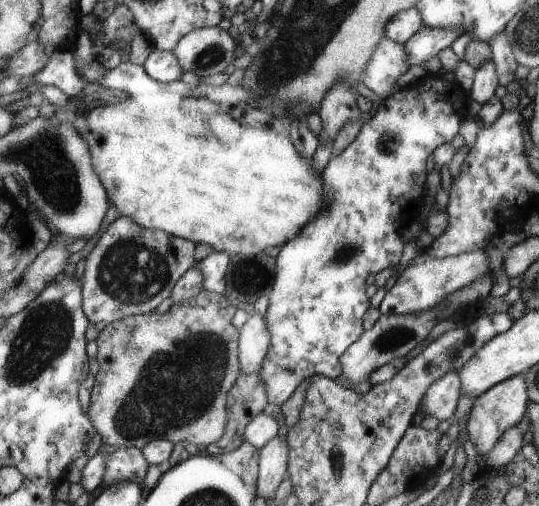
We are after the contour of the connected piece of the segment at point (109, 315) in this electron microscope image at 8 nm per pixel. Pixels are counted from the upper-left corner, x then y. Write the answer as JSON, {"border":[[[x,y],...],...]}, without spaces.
{"border":[[[121,215],[110,223],[101,234],[95,247],[85,258],[84,310],[93,323],[111,324],[127,316],[149,315],[157,305],[171,296],[171,291],[180,277],[195,265],[193,250],[196,242],[175,237],[165,230],[154,230],[140,226],[130,217]]]}

